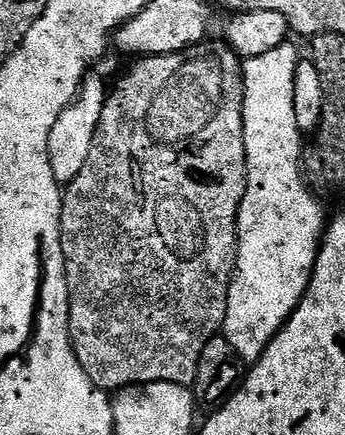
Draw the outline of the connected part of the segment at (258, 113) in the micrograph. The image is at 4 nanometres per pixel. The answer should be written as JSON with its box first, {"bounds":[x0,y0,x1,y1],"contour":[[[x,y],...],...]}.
{"bounds":[221,50,325,365],"contour":[[[287,50],[261,53],[241,67],[247,192],[239,210],[239,252],[221,335],[247,365],[262,357],[269,341],[297,309],[325,232],[323,211],[303,180],[305,135],[297,125],[297,113],[293,113],[297,55]]]}

